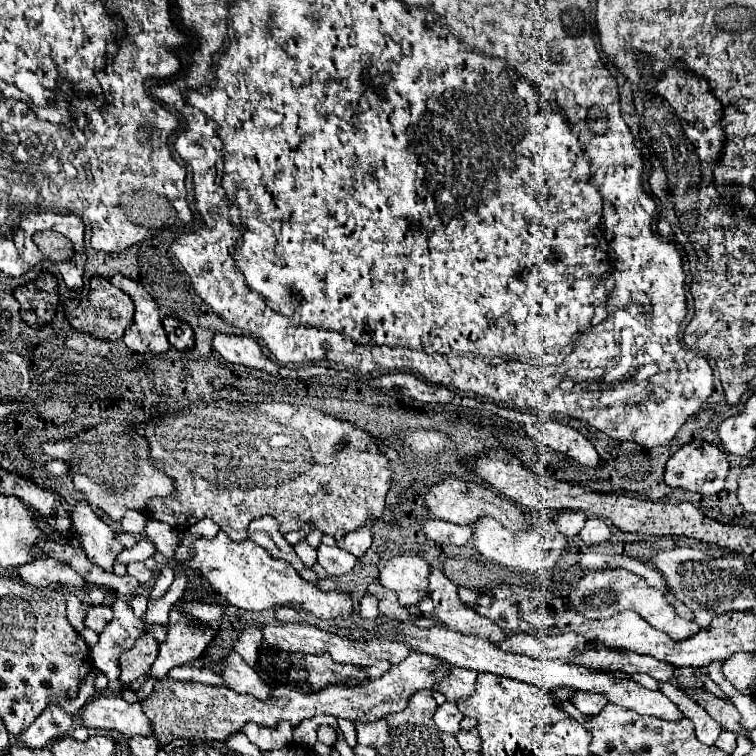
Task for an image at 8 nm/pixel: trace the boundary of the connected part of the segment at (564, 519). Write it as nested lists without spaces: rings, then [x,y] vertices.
[[[566,513],[566,515],[558,515],[558,529],[564,533],[564,535],[568,535],[568,537],[572,537],[572,535],[578,535],[580,533],[580,529],[584,527],[584,521],[586,521],[586,517],[582,515],[582,513]]]

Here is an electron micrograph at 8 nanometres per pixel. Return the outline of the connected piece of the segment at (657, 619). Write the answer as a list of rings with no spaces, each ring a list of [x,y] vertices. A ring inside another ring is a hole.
[[[604,569],[604,571],[588,571],[578,585],[572,589],[572,593],[568,595],[568,603],[582,615],[586,615],[588,619],[604,619],[604,617],[612,617],[614,613],[632,609],[636,611],[642,619],[646,619],[652,627],[666,631],[672,639],[686,639],[692,637],[694,633],[700,631],[698,623],[682,619],[674,607],[668,603],[666,595],[662,591],[658,591],[656,587],[650,587],[642,577],[626,571],[626,569]]]

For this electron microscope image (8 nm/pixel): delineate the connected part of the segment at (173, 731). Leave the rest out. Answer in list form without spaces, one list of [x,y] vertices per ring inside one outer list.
[[[410,653],[402,663],[392,665],[378,679],[370,679],[368,685],[362,687],[326,687],[326,691],[318,691],[312,695],[304,695],[296,687],[290,685],[272,685],[272,699],[258,701],[252,695],[240,695],[226,687],[212,687],[196,681],[160,681],[154,687],[154,693],[142,701],[142,709],[146,717],[152,721],[154,735],[160,745],[166,745],[174,739],[210,739],[210,741],[226,741],[228,735],[238,733],[248,721],[254,721],[264,727],[276,727],[280,719],[286,719],[290,725],[298,725],[302,719],[310,719],[316,715],[332,715],[350,721],[376,721],[388,713],[402,711],[408,703],[408,697],[420,689],[432,689],[450,671],[440,663],[438,657]]]

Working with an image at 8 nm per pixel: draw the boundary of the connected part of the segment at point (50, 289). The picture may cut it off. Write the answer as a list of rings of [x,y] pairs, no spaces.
[[[42,273],[36,281],[14,291],[20,303],[20,315],[30,327],[40,327],[52,321],[58,307],[58,281],[52,273]]]

